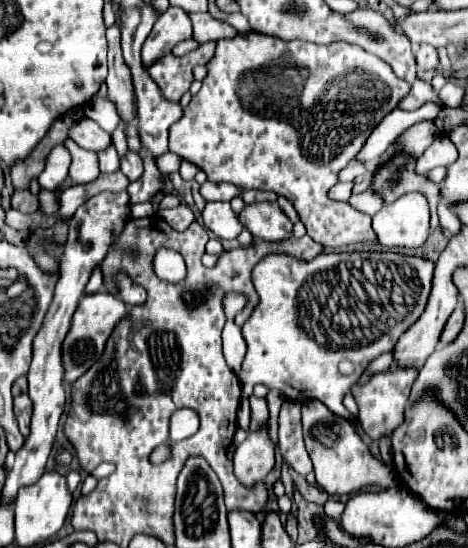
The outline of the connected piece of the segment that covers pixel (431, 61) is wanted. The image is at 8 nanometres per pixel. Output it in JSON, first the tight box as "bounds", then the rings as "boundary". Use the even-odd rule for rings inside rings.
{"bounds":[415,44,439,70],"boundary":[[[421,44],[415,52],[415,62],[421,70],[433,70],[439,66],[439,58],[437,58],[437,50],[433,46]]]}

